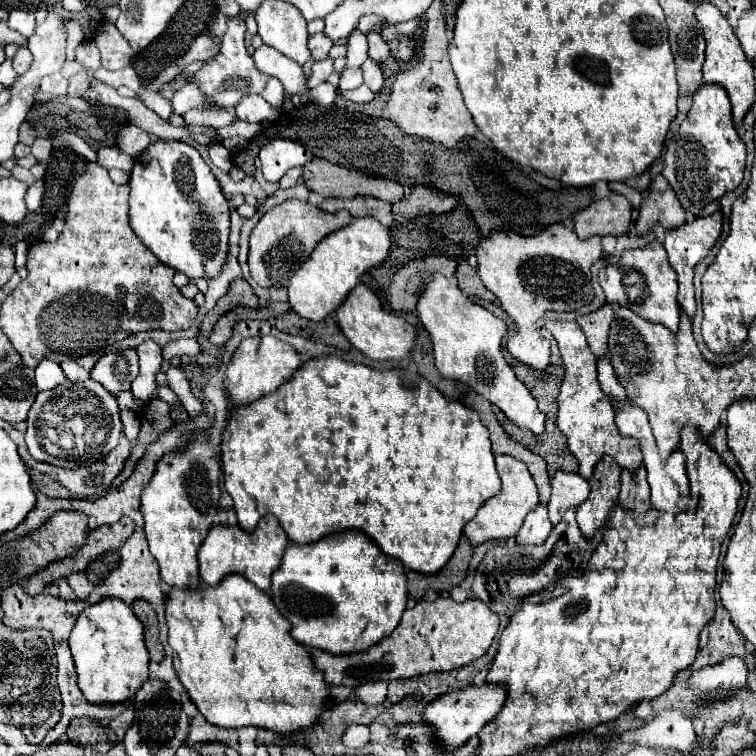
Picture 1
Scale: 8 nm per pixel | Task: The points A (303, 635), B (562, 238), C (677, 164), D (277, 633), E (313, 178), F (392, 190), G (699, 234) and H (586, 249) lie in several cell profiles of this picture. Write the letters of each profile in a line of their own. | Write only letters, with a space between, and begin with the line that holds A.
A
B H
C
D
E F
G

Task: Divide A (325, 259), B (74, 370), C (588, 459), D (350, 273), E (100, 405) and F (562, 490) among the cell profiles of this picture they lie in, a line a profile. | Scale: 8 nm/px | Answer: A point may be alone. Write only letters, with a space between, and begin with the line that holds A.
A D
B
C
E
F

